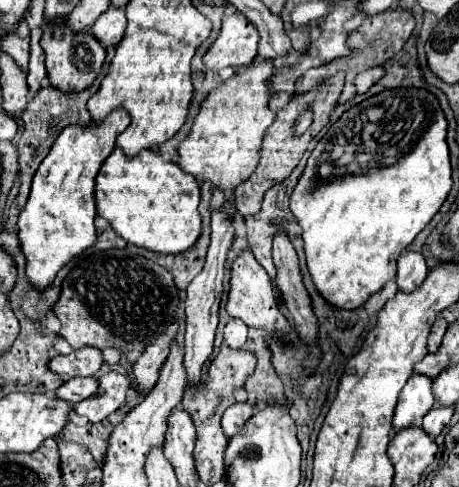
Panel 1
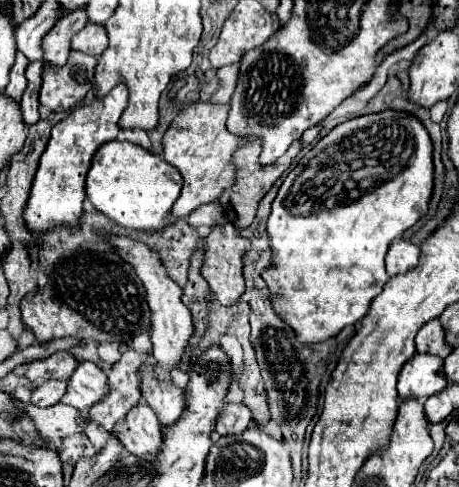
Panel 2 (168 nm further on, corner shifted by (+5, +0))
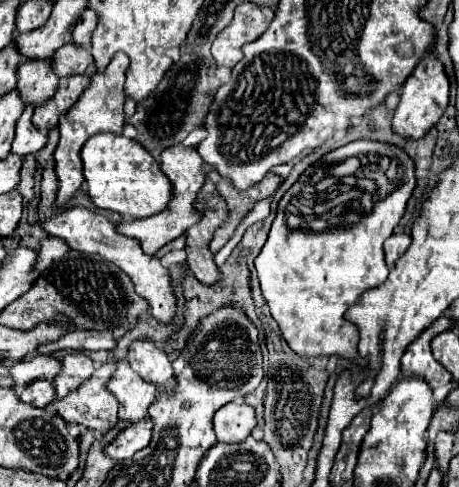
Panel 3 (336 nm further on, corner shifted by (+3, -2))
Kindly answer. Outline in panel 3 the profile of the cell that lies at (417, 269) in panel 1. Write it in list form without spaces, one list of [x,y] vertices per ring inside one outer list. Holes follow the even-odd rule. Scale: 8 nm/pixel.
[[[393,233],[385,241],[385,257],[387,257],[387,267],[389,269],[407,251],[409,245],[411,245],[411,235],[407,235],[407,233]]]

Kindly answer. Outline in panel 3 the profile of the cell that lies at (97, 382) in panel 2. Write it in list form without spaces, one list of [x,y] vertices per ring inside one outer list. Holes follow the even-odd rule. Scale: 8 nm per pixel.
[[[67,353],[61,359],[61,371],[57,375],[57,379],[53,381],[55,385],[55,393],[59,399],[63,399],[71,389],[79,387],[85,379],[89,379],[95,371],[93,361],[85,355],[85,353]]]

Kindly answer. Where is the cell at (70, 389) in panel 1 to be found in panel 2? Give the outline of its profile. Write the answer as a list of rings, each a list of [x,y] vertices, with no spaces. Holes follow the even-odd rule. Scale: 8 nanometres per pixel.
[[[47,381],[33,391],[31,403],[37,407],[51,407],[57,405],[65,393],[67,393],[67,381]]]

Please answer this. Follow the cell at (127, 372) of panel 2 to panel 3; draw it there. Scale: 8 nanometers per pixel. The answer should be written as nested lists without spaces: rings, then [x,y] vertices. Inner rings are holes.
[[[113,363],[99,365],[95,373],[81,387],[77,387],[77,391],[71,391],[69,395],[65,395],[65,399],[53,401],[57,415],[61,415],[69,423],[79,423],[87,429],[107,433],[117,423],[119,409],[117,399],[105,389],[105,383],[113,373]]]

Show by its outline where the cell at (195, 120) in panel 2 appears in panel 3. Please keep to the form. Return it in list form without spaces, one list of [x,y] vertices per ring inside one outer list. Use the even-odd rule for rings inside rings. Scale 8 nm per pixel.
[[[173,145],[161,153],[161,171],[169,181],[173,181],[173,199],[169,201],[169,207],[165,207],[165,211],[161,211],[161,215],[153,215],[153,219],[123,219],[117,225],[117,233],[137,239],[141,249],[147,255],[155,255],[163,245],[181,237],[187,227],[191,227],[193,223],[197,223],[197,219],[201,219],[201,215],[197,215],[197,211],[193,209],[193,201],[195,201],[197,191],[201,189],[205,177],[213,169],[199,157],[199,153],[195,149],[185,149],[183,145]]]

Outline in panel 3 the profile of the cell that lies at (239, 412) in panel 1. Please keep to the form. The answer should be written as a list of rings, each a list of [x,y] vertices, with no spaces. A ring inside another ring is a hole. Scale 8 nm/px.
[[[231,401],[213,415],[213,429],[221,443],[241,443],[257,425],[255,411],[243,401]]]

